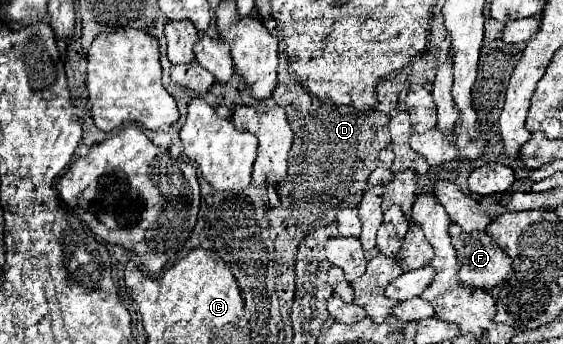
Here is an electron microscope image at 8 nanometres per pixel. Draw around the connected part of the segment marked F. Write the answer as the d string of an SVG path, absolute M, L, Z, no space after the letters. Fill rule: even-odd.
M450 224L448 226L448 234L452 238L452 244L458 252L458 260L460 260L460 280L466 286L474 286L474 288L482 288L482 290L490 290L498 284L502 284L504 280L508 280L508 276L512 274L512 266L510 266L510 258L506 258L506 254L502 252L502 248L482 230L474 230L474 232L464 232L458 224Z

